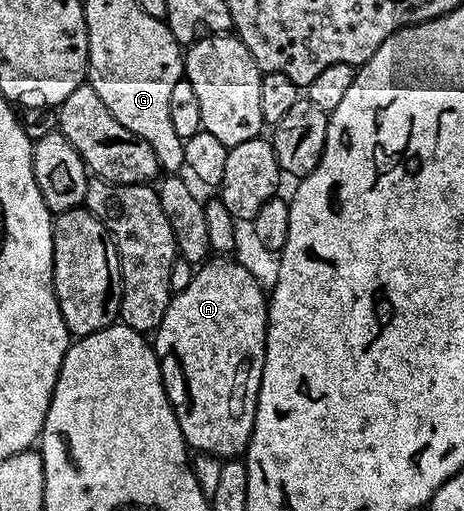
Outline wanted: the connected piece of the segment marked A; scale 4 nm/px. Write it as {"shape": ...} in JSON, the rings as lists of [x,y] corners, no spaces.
{"shape":[[[218,254],[207,259],[195,271],[192,282],[184,286],[184,290],[173,293],[170,298],[168,310],[164,310],[164,318],[160,326],[153,333],[152,347],[158,356],[158,365],[162,371],[162,385],[166,388],[166,397],[170,399],[170,405],[174,407],[174,413],[178,419],[180,430],[184,434],[187,445],[198,452],[207,452],[210,456],[219,458],[238,458],[245,453],[250,444],[250,435],[254,429],[256,418],[256,406],[258,405],[258,391],[262,381],[264,370],[264,358],[266,357],[266,310],[268,307],[267,293],[257,284],[256,278],[252,276],[235,258],[227,258]]]}

